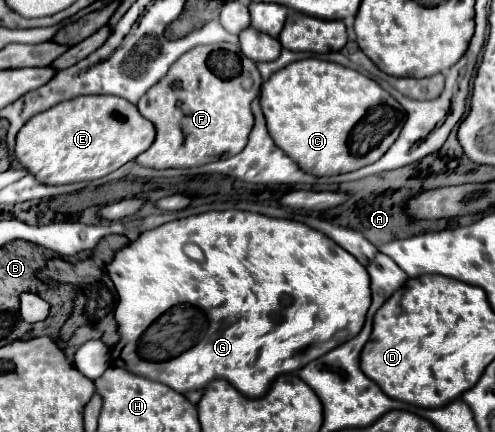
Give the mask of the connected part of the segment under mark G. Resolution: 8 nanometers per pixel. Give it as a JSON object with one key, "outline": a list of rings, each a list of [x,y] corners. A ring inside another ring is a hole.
{"outline":[[[226,210],[226,212],[204,212],[198,216],[188,216],[182,220],[174,220],[168,224],[162,224],[154,230],[148,230],[140,234],[140,238],[126,248],[118,250],[114,260],[108,264],[108,274],[118,290],[118,308],[116,308],[116,322],[120,330],[120,342],[110,350],[112,366],[124,366],[128,372],[136,376],[144,376],[154,382],[162,382],[170,386],[172,390],[186,394],[190,390],[202,390],[210,380],[224,378],[228,380],[236,390],[240,390],[244,396],[264,396],[272,384],[272,380],[286,372],[296,372],[310,364],[312,360],[318,360],[326,352],[334,350],[336,346],[348,342],[354,338],[366,320],[366,312],[372,304],[372,290],[370,290],[370,276],[364,266],[350,254],[344,252],[334,240],[324,236],[322,232],[316,232],[314,228],[308,228],[302,222],[284,220],[284,218],[268,218],[262,214],[252,212],[240,212],[240,210]],[[284,294],[294,296],[294,304],[290,308],[284,308],[280,304],[280,298]]]}

